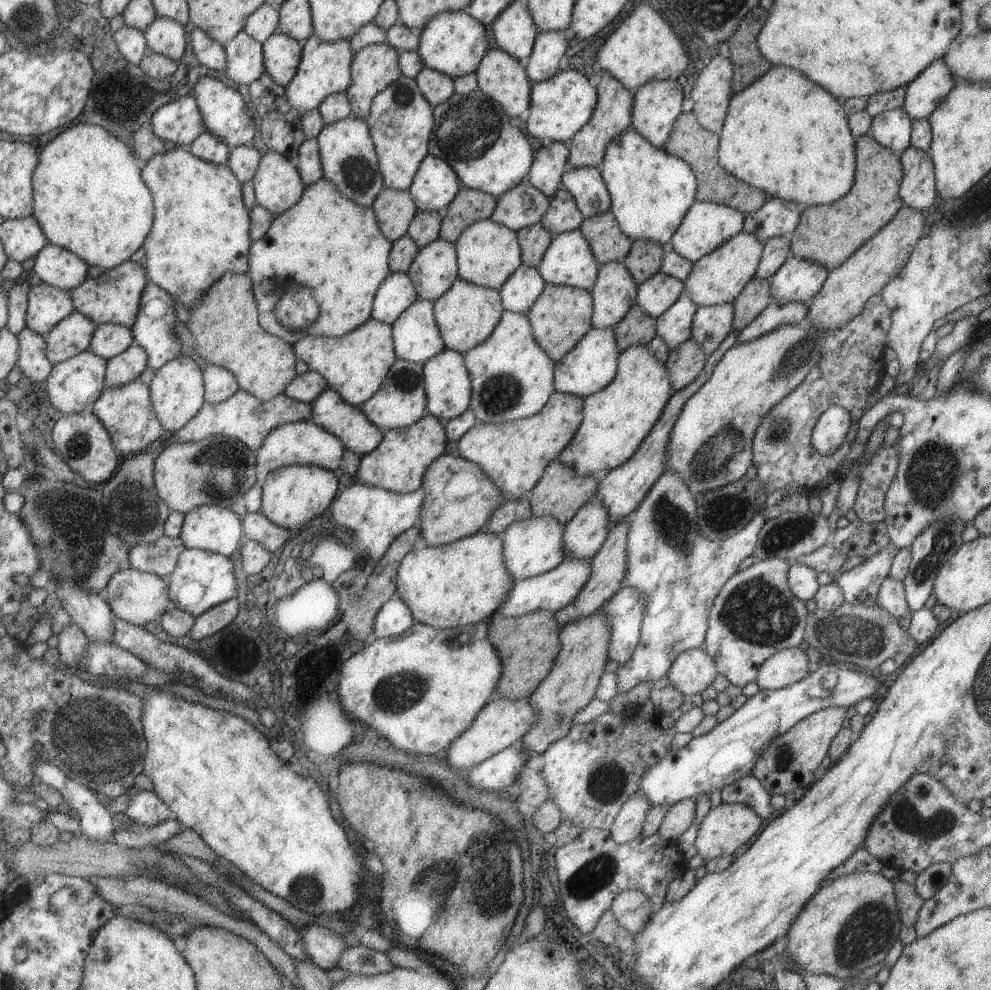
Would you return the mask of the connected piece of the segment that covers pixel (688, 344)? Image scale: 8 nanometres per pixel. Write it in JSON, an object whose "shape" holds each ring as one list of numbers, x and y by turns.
{"shape":[[691,338,668,350,665,366,673,391,678,391,689,384,701,372,706,354]]}

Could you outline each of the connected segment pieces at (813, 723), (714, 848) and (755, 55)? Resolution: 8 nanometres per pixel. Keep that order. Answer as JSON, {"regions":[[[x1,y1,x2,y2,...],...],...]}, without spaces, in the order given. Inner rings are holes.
{"regions":[[[827,707,802,718,787,732,774,737,764,748,752,775,770,795,783,795,793,792,795,788,808,788,815,781,813,772,828,753,831,739,841,728,845,712,846,708,843,707]],[[719,803,710,807,700,822,694,845,704,862,712,858,732,856,747,846,759,833,765,821,748,806,739,803]],[[759,6,753,7,741,20,741,24,725,40,728,44,733,72,732,94,741,92,748,84,757,80,772,64,759,52,756,36,767,18,767,12]]]}

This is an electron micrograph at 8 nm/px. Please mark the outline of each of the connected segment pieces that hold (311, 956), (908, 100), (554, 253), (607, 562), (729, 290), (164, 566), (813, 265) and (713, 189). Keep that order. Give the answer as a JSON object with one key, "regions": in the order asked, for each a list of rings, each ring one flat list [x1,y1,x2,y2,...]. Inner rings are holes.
{"regions":[[[316,925,298,928,298,931,309,961,324,971,337,967,339,957,348,947,341,935]],[[943,57,932,60,906,84,903,110,911,120,927,119,953,88,955,81]],[[579,229,562,232,551,238,542,259,537,265,541,278,552,285,568,286,590,291,595,284,599,264]],[[627,517,611,525,608,530,606,541,601,548,590,558,590,575,579,594,563,608,554,612,555,620,563,626,570,620,591,614,601,608,619,589,626,586,624,581,626,575,626,534,629,523]],[[741,230,694,261,691,272,683,283,690,299,698,307,731,303,747,281,755,278,762,243,756,236]],[[161,535,153,542,141,543,130,548,130,566,157,576,169,576,176,567,178,556,186,549,179,537]],[[790,254,767,280,772,300,807,305,821,288,827,273,822,264]],[[691,110,686,113,679,113,672,124,670,136,667,137,662,148,673,156,684,160,694,172,697,185,695,201,725,205,738,210,744,215,755,212,763,206,767,194,758,188,745,184,742,180,735,178,724,168,721,168,717,156,718,144,718,134,704,129]]]}

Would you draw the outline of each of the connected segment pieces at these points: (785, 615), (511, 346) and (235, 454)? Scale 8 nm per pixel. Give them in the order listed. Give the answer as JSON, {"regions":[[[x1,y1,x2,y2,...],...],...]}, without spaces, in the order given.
{"regions":[[[783,559,759,560,727,578,713,599,704,642,700,648,716,664,716,671,733,686,742,688,755,680,762,662,768,656,789,647,799,647,804,640,807,609,804,602,793,596,788,587,786,572,790,565]],[[503,310,491,334,481,344,470,348,463,356,471,387,468,408,473,411,477,421,497,424,531,416,543,408,549,395,554,391,555,361,551,360,537,344,528,317,523,313]],[[209,435,183,442,173,440,154,459,154,485,170,511,186,513,201,505,228,508,255,485,256,451,233,437]]]}

